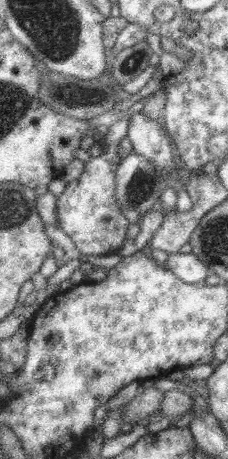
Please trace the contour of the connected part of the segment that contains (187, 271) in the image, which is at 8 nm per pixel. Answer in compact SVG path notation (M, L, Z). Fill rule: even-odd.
M178 251L167 253L163 266L167 267L179 280L191 285L203 283L204 278L210 272L203 261L193 254Z

